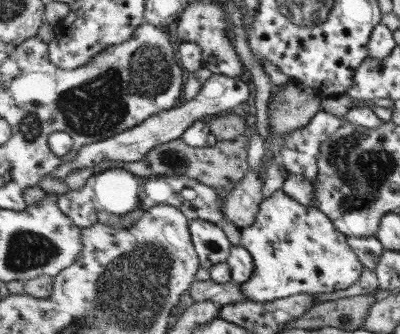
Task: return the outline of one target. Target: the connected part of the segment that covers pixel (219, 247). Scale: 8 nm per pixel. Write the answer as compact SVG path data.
M194 219L191 220L191 234L193 242L195 243L195 248L199 253L201 267L209 270L217 263L228 261L233 243L230 241L230 238L227 236L227 233L223 228L218 227L218 225L208 221L207 219Z

